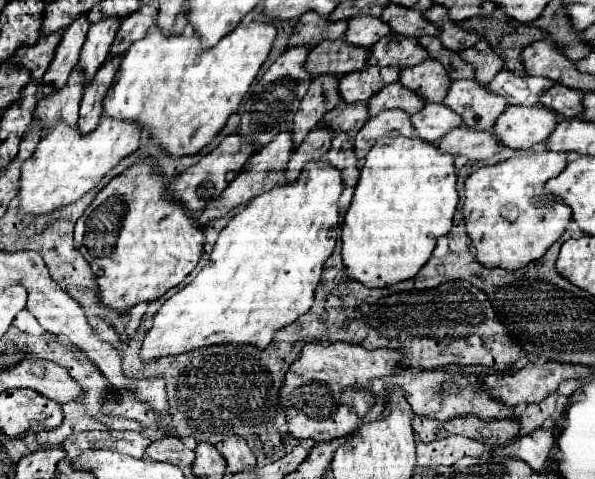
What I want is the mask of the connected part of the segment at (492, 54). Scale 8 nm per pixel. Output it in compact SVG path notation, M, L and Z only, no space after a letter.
M480 39L474 47L462 49L462 57L466 57L466 61L476 67L476 79L482 85L488 85L494 75L504 69L502 55L486 39Z

